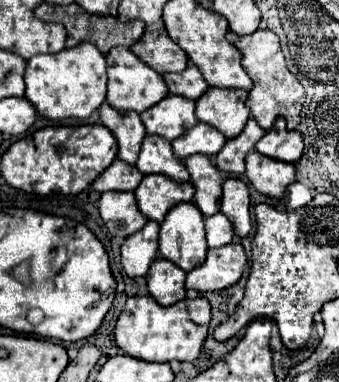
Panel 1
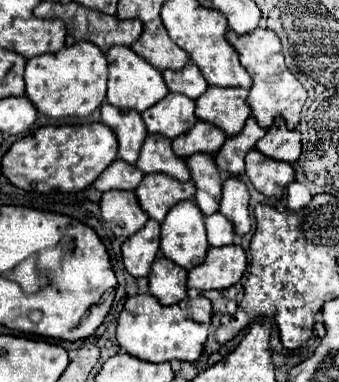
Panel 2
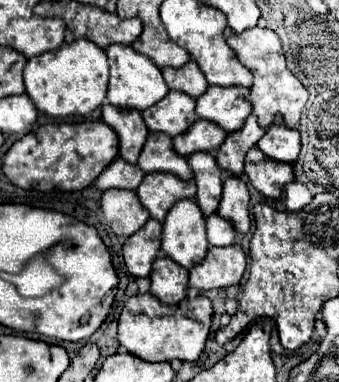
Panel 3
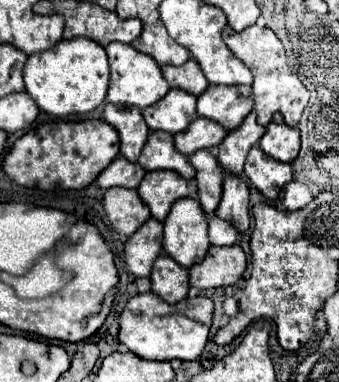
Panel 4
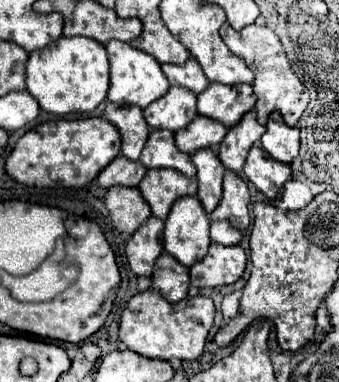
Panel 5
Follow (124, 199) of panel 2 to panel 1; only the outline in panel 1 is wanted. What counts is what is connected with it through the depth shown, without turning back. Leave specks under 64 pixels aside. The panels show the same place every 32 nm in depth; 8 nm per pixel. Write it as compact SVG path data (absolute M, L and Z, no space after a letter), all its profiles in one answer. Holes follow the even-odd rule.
M104 192L100 198L100 216L110 234L120 238L128 238L148 222L136 204L134 192Z

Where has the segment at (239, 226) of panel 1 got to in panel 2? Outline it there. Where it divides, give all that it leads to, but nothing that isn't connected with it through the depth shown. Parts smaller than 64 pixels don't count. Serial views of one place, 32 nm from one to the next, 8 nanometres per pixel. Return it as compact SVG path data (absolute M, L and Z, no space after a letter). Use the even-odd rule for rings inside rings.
M236 176L226 178L218 212L232 222L234 232L238 236L244 236L250 230L248 198L250 198L248 196L248 188L246 188L246 184L242 180L238 180Z

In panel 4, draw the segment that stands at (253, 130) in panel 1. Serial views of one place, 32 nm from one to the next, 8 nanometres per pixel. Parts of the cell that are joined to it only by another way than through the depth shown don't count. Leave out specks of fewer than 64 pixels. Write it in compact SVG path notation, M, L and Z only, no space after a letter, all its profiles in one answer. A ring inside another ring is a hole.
M250 112L244 118L244 122L238 128L230 130L228 136L222 140L222 144L218 146L218 160L222 168L232 174L242 174L248 150L262 138L264 132L266 128L260 126L256 122L256 114Z

